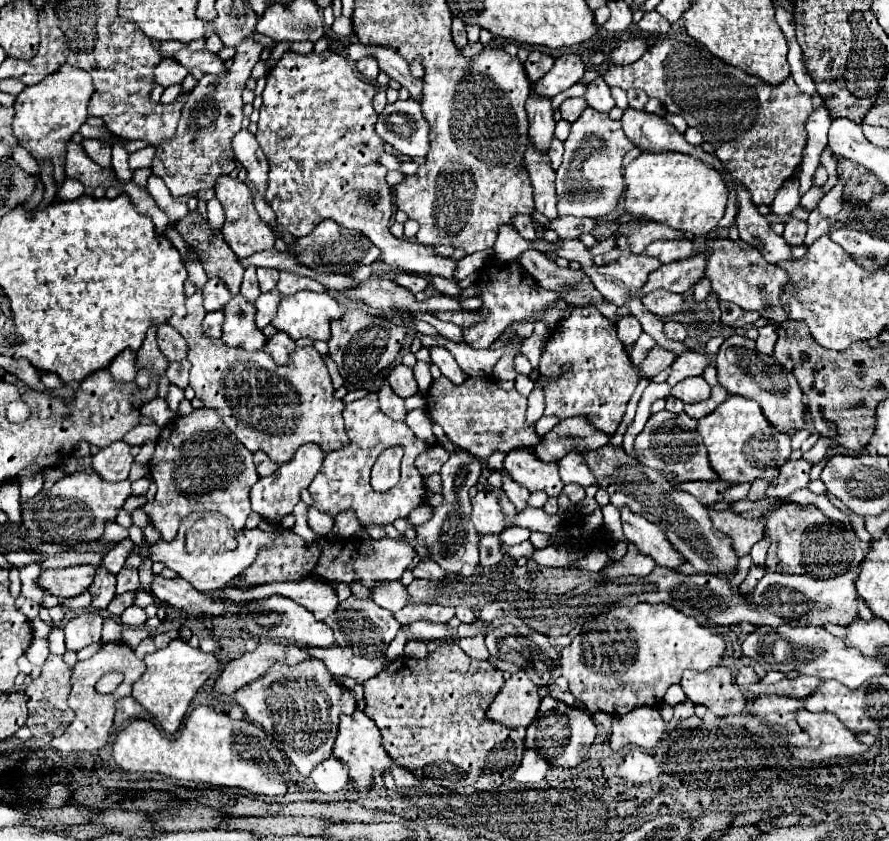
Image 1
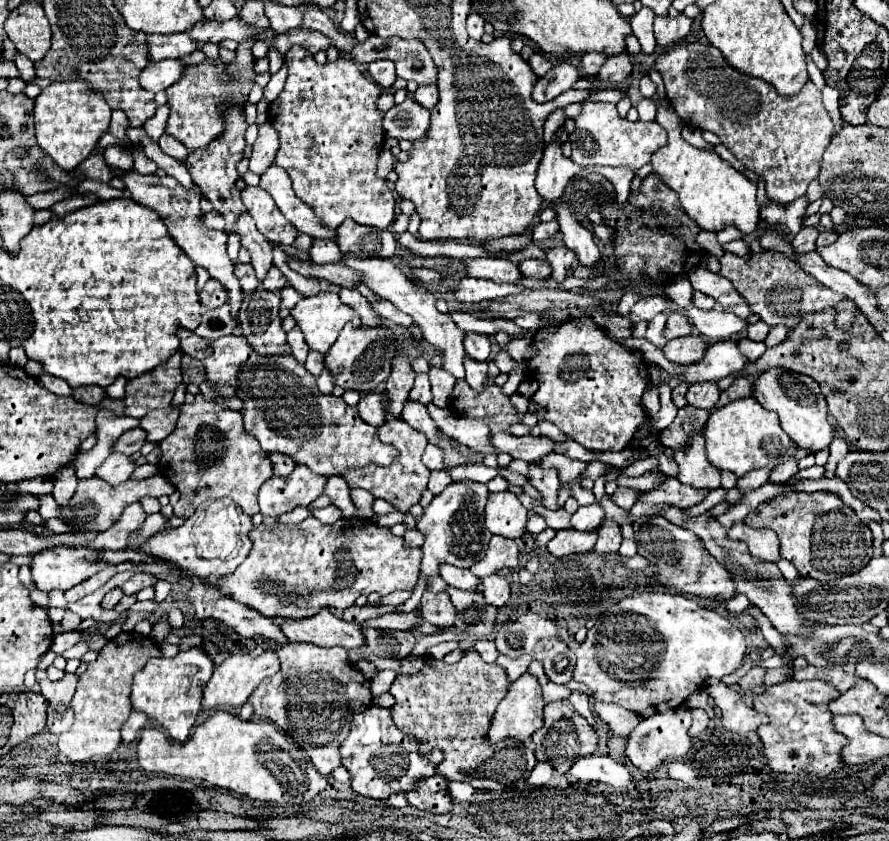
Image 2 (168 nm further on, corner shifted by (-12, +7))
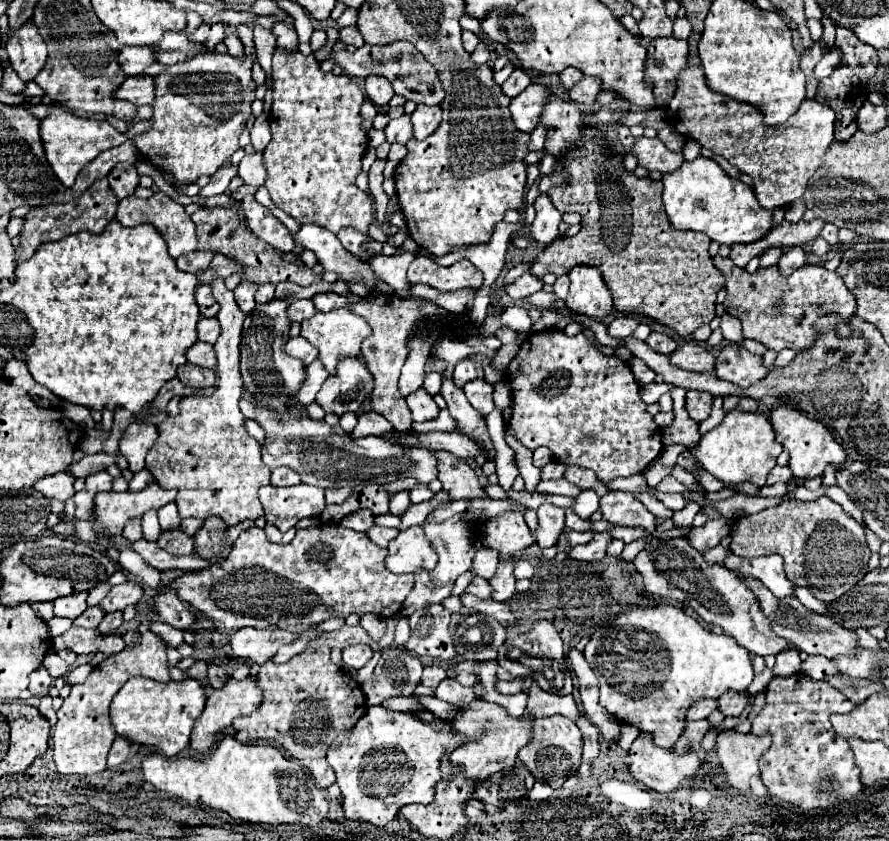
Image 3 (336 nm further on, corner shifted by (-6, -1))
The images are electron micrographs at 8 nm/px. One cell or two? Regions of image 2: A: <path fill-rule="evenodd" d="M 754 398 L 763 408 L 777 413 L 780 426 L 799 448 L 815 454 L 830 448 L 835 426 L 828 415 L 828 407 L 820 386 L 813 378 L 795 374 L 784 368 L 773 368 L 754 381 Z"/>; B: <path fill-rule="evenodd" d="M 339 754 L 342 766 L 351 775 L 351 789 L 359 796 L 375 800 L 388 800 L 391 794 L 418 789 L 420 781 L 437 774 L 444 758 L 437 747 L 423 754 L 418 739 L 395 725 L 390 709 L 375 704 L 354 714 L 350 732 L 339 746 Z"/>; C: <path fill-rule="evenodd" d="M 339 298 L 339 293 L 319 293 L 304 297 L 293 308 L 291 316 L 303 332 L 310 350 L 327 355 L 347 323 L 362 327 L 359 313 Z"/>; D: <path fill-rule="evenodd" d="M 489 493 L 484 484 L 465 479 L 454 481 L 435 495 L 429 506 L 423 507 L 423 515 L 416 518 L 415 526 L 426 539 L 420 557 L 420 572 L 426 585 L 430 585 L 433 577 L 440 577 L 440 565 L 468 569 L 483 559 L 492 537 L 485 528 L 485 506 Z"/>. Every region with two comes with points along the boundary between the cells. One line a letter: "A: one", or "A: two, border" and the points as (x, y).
A: one
B: one
C: one
D: one

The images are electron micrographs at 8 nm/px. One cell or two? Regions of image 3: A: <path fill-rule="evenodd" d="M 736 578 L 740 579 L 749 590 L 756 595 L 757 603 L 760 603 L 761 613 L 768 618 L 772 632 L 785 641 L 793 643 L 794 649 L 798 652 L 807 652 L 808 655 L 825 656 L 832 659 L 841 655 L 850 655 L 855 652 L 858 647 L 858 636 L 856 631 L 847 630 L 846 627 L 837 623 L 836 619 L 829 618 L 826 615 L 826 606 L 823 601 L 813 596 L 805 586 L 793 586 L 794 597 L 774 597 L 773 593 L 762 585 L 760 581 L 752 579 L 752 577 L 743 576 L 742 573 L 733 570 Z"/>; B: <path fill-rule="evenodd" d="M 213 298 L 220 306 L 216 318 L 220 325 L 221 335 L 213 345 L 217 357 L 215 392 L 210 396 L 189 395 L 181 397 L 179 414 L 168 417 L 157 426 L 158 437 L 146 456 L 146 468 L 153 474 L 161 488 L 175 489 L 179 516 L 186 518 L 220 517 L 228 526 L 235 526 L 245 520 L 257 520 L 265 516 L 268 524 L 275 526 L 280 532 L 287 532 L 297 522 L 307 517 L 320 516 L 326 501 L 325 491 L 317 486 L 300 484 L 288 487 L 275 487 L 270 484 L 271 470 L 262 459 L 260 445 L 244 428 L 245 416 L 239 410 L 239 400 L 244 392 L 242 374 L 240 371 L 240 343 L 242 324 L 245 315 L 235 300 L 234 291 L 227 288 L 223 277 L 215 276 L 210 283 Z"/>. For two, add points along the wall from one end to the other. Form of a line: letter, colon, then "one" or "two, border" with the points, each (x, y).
A: two, border (793, 597), (796, 597), (809, 610), (825, 615)
B: two, border (269, 484), (263, 485), (257, 491), (258, 500), (264, 514)

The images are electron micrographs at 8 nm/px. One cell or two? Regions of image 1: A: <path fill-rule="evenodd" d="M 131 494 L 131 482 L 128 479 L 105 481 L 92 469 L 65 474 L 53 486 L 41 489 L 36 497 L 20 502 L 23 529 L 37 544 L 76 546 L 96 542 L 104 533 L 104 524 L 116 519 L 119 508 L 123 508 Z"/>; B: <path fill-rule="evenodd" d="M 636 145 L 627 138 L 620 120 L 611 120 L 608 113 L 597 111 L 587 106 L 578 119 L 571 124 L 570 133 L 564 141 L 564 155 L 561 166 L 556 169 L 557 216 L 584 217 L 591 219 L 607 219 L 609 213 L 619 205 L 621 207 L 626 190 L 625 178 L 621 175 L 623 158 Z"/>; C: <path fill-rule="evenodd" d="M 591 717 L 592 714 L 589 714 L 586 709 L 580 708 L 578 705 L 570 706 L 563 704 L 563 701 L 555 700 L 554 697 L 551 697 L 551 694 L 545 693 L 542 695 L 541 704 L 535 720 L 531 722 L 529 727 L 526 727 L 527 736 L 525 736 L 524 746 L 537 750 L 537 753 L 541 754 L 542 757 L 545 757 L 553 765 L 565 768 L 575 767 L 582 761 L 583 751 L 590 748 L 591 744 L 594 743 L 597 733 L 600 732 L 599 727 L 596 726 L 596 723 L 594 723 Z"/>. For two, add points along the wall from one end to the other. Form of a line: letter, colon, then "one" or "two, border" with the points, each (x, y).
A: one
B: one
C: one

